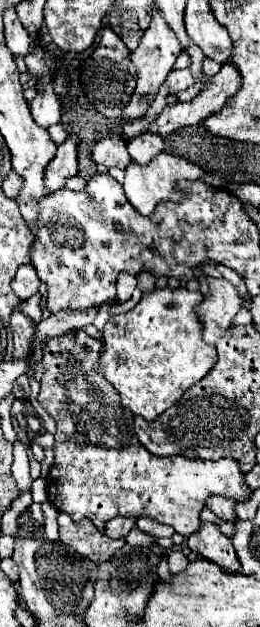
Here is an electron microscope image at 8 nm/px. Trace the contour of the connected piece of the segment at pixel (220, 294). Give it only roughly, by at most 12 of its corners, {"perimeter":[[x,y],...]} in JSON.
{"perimeter":[[209,278],[197,312],[203,340],[215,346],[243,308],[237,288]]}

